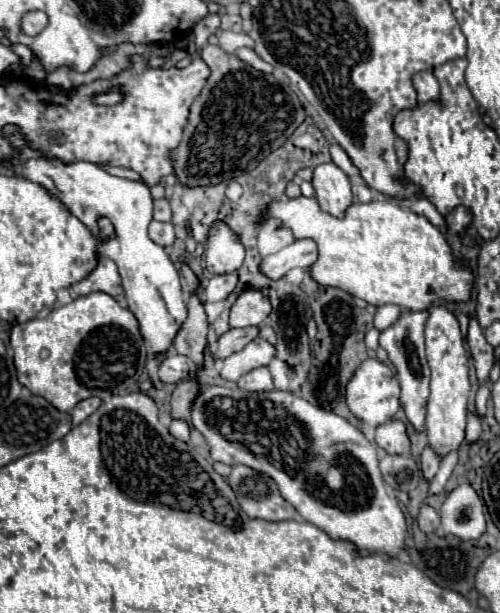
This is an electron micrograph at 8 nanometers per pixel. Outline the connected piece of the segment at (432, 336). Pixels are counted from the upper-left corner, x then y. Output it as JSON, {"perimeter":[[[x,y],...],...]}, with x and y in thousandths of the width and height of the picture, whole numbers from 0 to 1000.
{"perimeter":[[[880,496],[864,499],[852,525],[852,584],[864,604],[860,646],[852,662],[852,708],[856,708],[860,728],[880,744],[888,744],[900,734],[916,734],[928,721],[940,617],[936,617],[936,584],[928,571],[920,529],[912,515],[892,499],[880,499]]]}

